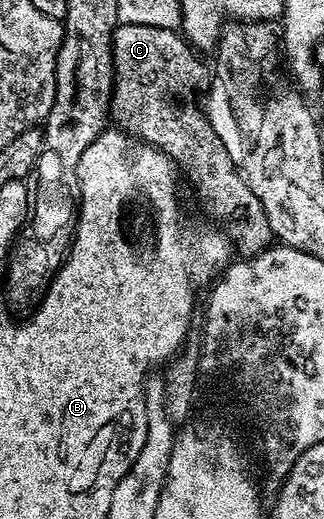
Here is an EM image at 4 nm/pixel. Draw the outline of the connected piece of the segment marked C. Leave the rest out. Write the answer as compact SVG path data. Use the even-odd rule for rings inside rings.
M118 23L113 32L113 103L111 120L126 133L140 138L167 153L178 165L182 173L189 175L205 208L214 216L216 227L229 238L236 255L241 258L257 256L274 243L275 237L267 222L267 214L251 194L251 186L239 173L235 162L231 162L231 154L227 154L227 146L223 146L223 138L217 133L212 123L205 121L205 116L193 104L176 104L169 96L189 96L205 80L205 64L197 56L192 44L180 31L159 26L139 26L138 24Z

